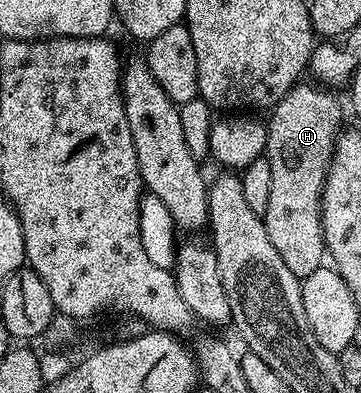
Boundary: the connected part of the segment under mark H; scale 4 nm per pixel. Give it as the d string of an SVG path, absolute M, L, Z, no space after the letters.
M298 82L268 113L264 155L271 162L271 195L263 217L267 234L287 270L298 278L315 274L326 263L325 235L321 221L321 195L333 149L342 131L341 104L330 89Z

